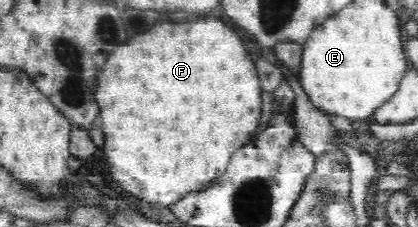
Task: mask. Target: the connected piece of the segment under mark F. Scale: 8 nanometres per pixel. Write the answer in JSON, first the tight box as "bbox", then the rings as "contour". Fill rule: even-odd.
{"bbox":[95,17,264,206],"contour":[[[204,17],[196,21],[184,21],[184,23],[170,23],[170,21],[156,21],[146,33],[132,37],[128,43],[117,45],[106,60],[106,65],[101,69],[97,77],[95,96],[100,106],[99,116],[102,120],[102,129],[106,134],[106,141],[103,145],[106,161],[111,165],[111,177],[114,182],[140,200],[156,206],[171,206],[182,200],[188,193],[195,190],[205,189],[210,181],[218,179],[227,168],[233,153],[242,149],[254,137],[254,131],[260,125],[262,119],[262,103],[264,94],[261,81],[256,71],[256,63],[250,57],[248,47],[244,45],[242,37],[230,28],[218,17]]]}

